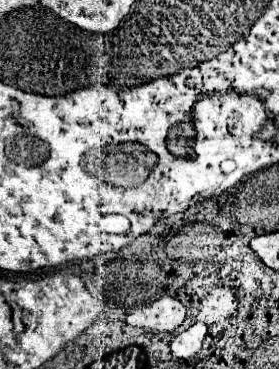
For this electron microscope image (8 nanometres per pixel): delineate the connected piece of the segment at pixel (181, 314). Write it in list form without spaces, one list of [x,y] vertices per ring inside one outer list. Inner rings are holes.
[[[163,296],[155,300],[153,304],[135,308],[127,316],[127,324],[131,326],[141,326],[145,330],[153,332],[165,332],[179,328],[187,316],[187,308],[173,296]],[[147,320],[147,322],[145,322]]]

